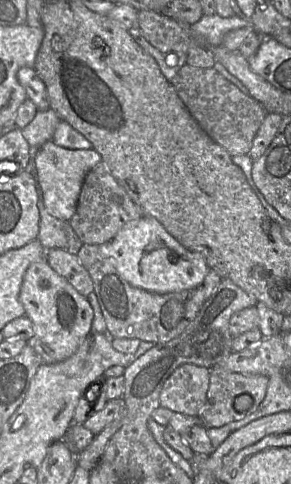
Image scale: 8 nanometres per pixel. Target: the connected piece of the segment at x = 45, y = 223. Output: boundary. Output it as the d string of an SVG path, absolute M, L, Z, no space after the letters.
M40 190L38 208L40 212L40 231L38 234L38 240L42 244L42 246L46 250L51 248L66 249L70 253L76 255L83 243L79 240L68 221L58 220L47 212L42 200L40 199Z

